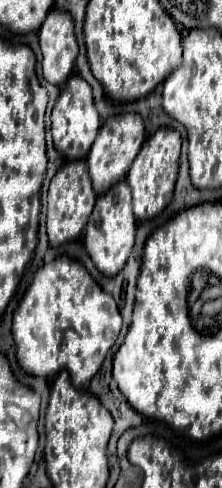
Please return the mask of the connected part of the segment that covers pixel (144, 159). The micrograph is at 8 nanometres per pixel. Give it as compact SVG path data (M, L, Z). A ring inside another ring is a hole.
M171 128L157 130L141 148L137 160L133 162L127 182L133 190L133 212L139 222L145 222L161 214L173 200L177 172L179 172L179 154L181 154L181 134Z

